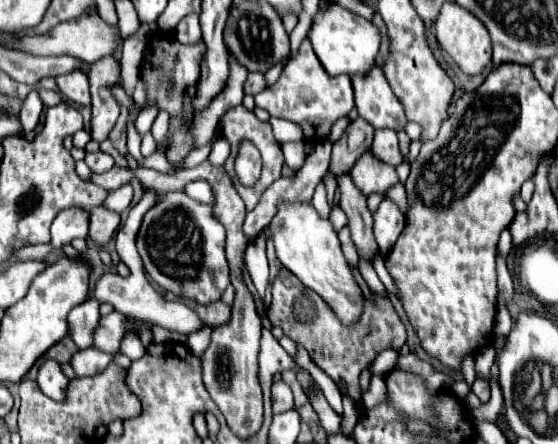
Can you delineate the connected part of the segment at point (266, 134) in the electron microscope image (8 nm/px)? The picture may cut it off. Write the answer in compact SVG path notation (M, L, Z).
M237 105L237 107L231 107L221 119L219 119L219 127L221 127L221 137L225 137L227 141L229 141L229 145L231 145L231 155L229 155L229 159L225 161L225 171L231 175L231 177L235 177L235 173L233 173L233 159L235 159L235 153L237 153L237 145L239 145L239 141L241 139L249 139L249 141L253 141L255 143L255 147L261 151L261 157L263 157L263 171L261 171L261 177L259 177L259 181L253 185L253 187L243 187L239 181L237 181L237 177L235 177L235 181L233 181L233 185L235 185L235 189L237 189L237 193L241 195L241 199L245 201L245 205L247 205L247 211L251 211L257 203L259 203L259 197L261 197L261 193L277 179L277 177L281 177L281 167L283 167L283 153L281 153L281 145L275 141L275 137L273 137L273 131L271 131L271 125L269 123L265 123L265 121L259 121L257 117L255 117L255 113L253 111L249 111L245 105Z

